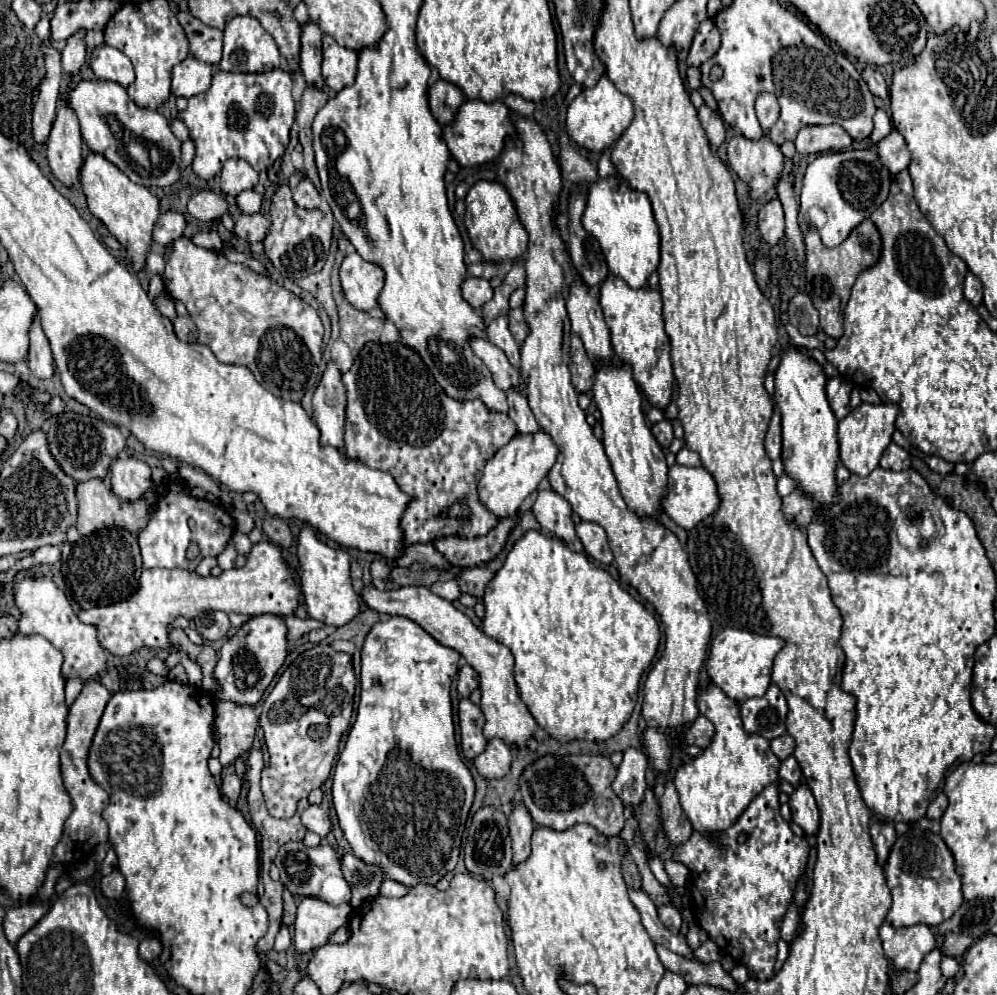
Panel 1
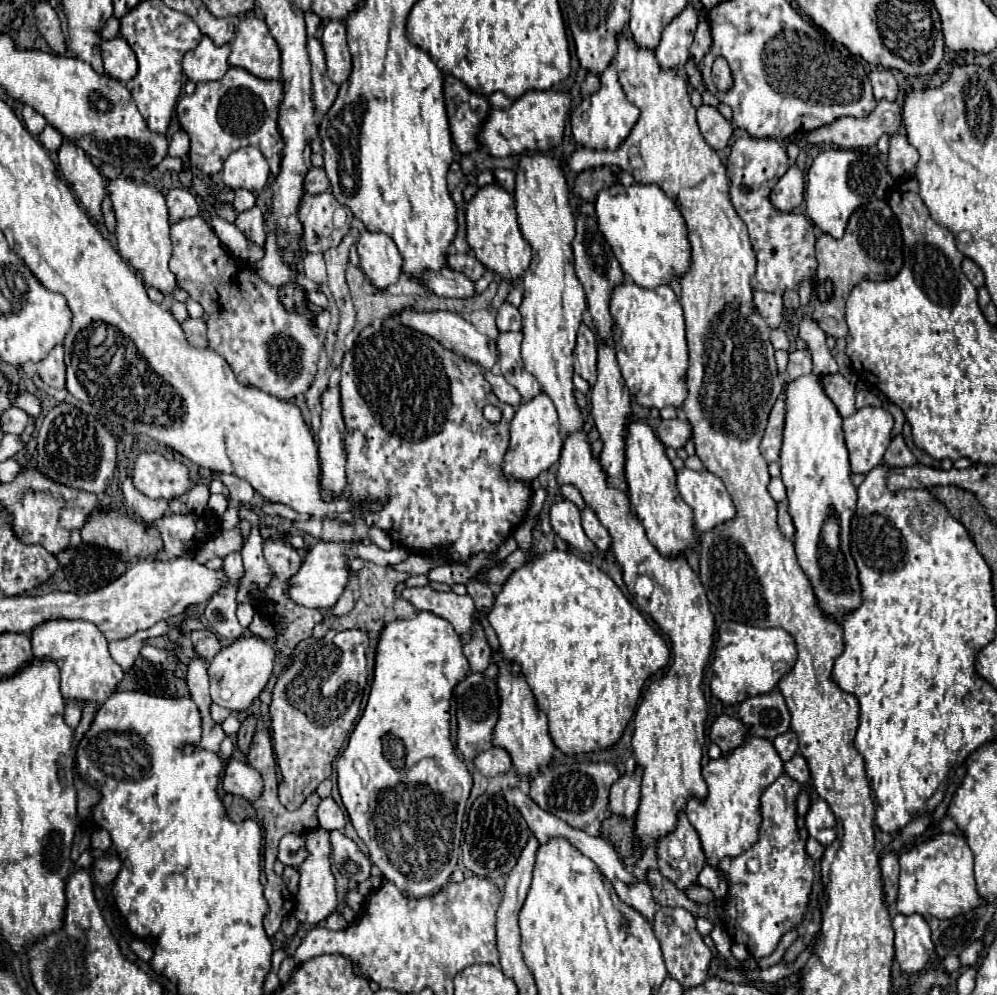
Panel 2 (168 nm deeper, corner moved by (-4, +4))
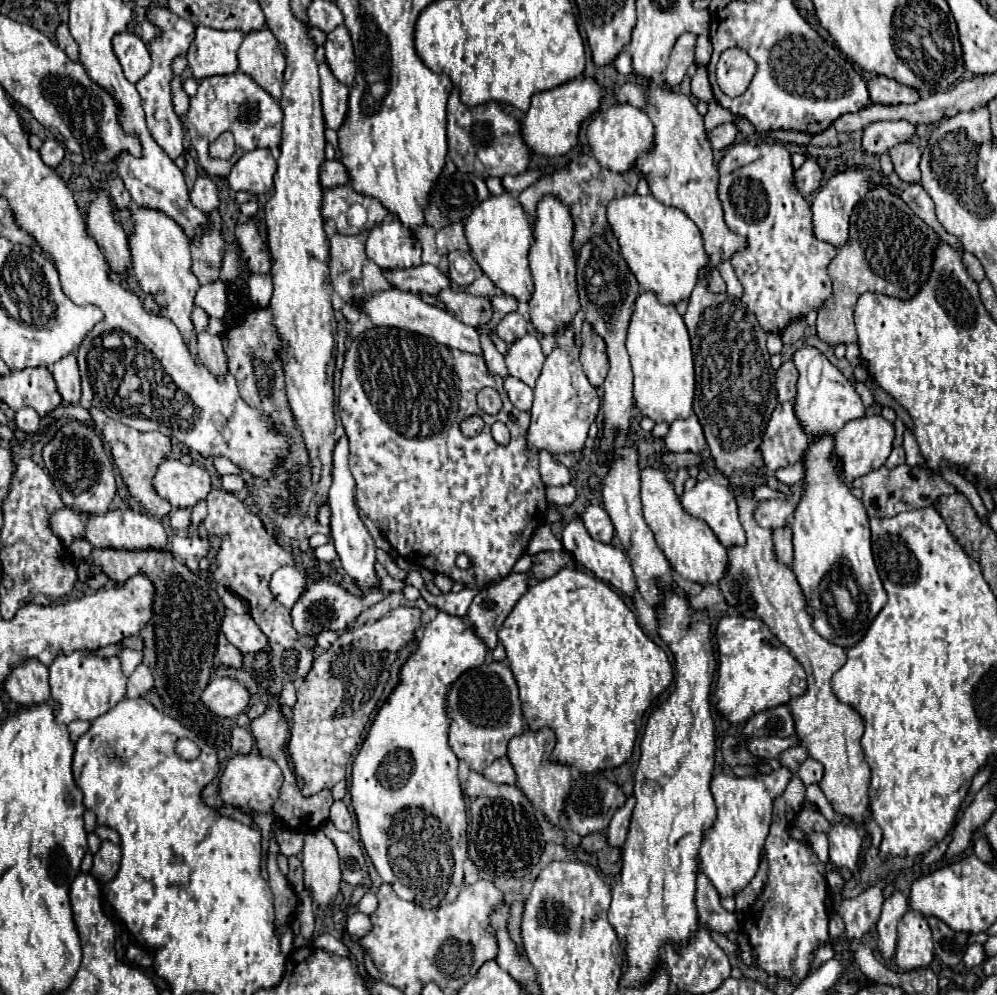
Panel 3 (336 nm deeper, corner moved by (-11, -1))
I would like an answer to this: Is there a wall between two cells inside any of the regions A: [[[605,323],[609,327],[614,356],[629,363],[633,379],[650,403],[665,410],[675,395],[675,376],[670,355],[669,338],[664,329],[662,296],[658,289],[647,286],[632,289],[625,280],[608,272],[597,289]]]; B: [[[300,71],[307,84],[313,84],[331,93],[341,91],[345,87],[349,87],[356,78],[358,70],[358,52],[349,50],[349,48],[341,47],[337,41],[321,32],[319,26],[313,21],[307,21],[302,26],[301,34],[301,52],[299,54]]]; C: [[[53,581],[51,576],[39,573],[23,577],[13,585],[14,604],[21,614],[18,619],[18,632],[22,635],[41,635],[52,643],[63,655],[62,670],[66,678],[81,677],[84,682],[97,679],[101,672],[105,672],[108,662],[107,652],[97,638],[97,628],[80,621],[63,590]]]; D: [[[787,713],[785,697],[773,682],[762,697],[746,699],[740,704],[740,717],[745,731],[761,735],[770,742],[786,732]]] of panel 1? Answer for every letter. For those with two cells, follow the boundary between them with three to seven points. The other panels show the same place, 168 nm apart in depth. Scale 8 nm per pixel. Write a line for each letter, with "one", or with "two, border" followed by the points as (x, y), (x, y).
A: one
B: two, border (324, 34), (321, 39), (321, 76), (327, 88)
C: one
D: one

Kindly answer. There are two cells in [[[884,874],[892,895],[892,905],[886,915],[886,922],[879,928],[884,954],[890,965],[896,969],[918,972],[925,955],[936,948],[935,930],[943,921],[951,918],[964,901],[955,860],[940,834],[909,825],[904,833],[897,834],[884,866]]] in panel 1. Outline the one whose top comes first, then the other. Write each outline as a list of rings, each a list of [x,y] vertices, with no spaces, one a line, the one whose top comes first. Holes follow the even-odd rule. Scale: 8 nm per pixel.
[[[909,825],[904,833],[897,834],[884,866],[884,874],[892,895],[886,922],[893,927],[924,924],[936,930],[943,921],[952,917],[964,901],[953,855],[941,835],[932,831]]]
[[[883,922],[879,935],[890,965],[899,970],[918,972],[925,955],[936,948],[936,931],[924,924],[896,928]]]

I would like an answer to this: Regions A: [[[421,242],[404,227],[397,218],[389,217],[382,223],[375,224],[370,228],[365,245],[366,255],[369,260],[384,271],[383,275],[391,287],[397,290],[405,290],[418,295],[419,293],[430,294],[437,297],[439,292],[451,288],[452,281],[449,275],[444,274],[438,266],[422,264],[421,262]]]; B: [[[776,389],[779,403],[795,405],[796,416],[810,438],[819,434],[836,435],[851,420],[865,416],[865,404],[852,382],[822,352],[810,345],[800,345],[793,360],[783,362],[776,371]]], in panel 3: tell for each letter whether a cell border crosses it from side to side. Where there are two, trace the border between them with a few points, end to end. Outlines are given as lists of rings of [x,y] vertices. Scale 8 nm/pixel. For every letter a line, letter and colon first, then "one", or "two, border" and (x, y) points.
A: two, border (421, 264), (402, 270), (384, 271)
B: two, border (793, 360), (798, 371), (795, 404)

